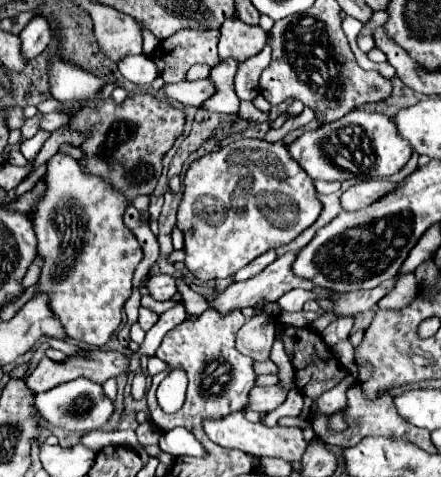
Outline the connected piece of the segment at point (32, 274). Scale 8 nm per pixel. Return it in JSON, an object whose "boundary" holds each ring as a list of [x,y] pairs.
{"boundary":[[[37,258],[37,260],[33,262],[33,266],[29,266],[29,270],[27,270],[25,278],[23,278],[23,292],[25,292],[29,286],[33,286],[33,284],[37,282],[39,272],[41,272],[41,258]]]}

